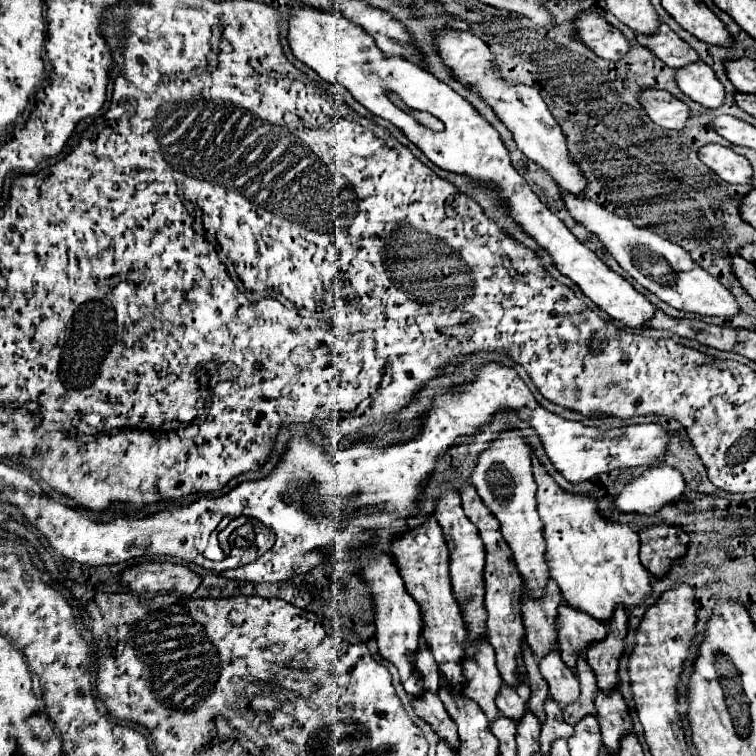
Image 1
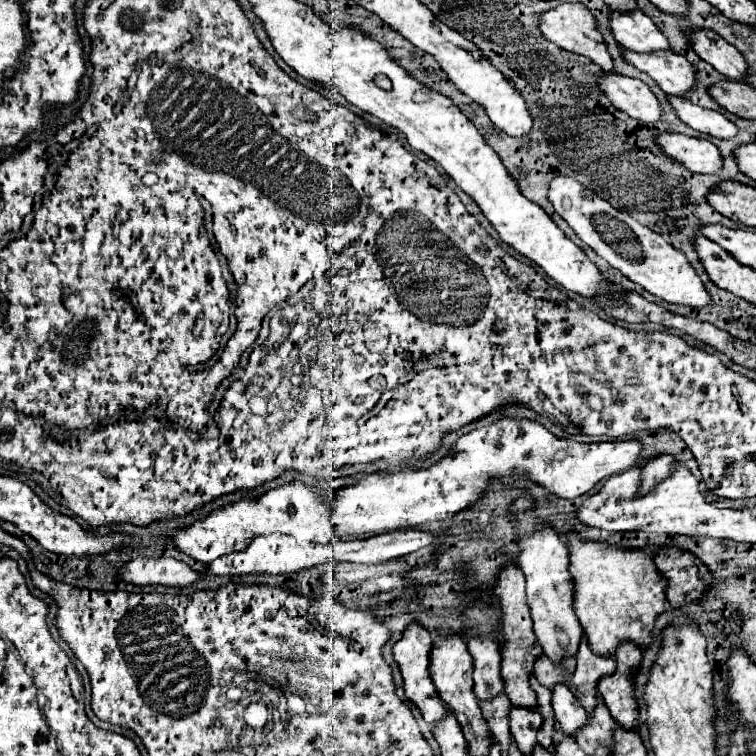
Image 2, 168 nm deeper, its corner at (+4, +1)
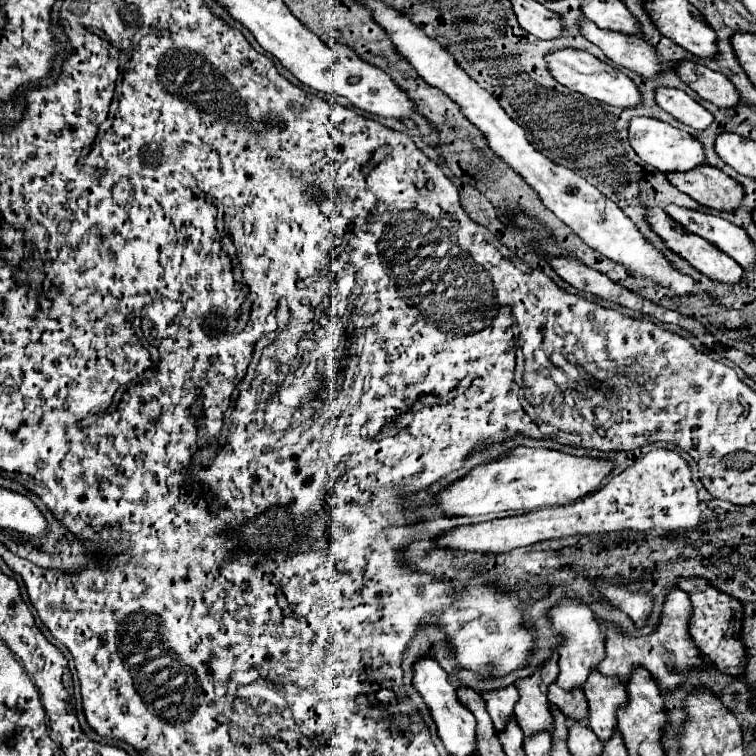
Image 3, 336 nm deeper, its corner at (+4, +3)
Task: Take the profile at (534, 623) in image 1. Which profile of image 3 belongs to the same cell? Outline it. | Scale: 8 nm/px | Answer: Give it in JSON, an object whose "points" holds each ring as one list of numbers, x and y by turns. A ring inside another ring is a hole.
{"points":[[551,684,549,686,549,702,557,708,561,708,563,714,567,714,567,718,571,720,581,720,585,722,587,718,587,698,581,690,561,690,559,686]]}

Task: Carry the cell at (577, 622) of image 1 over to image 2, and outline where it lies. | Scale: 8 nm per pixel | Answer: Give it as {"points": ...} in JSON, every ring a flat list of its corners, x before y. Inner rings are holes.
{"points":[[585,634,581,638,581,644,579,644,579,650,577,650,577,666,575,666,575,672,571,674,569,678,569,690,577,696,577,700,581,702,581,706,587,710,587,714,593,712,593,706,595,706,595,694,597,694,597,680,605,674,611,674,615,672,615,660,609,658,609,656,597,656,591,648,589,648,589,642,585,640]]}

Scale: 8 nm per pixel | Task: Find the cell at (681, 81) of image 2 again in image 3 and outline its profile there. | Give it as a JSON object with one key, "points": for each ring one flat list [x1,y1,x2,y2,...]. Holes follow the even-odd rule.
{"points":[[581,20,581,34,589,42,599,46,603,54,615,64,629,68,645,78,659,76,657,54,647,40,633,38,633,34,617,34,613,30,601,30,595,22,589,20]]}

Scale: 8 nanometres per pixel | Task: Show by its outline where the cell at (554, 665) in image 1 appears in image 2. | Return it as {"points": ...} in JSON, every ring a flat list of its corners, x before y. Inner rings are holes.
{"points":[[555,684,551,692,553,692,551,704,553,704,555,720,559,722,559,728,567,734,575,734,575,730,581,728,587,720,585,708,577,704,577,698,573,696,573,692,569,692,565,684]]}

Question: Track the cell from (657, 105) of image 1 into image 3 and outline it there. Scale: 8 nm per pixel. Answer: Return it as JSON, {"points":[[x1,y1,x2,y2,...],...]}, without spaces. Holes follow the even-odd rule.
{"points":[[575,48,551,50,545,56,545,62,547,62,547,70,551,72,551,76,559,84,567,86,573,92,579,92,579,94,583,94,587,98,595,98,595,100,601,100,605,104,619,106,619,108,631,108,631,106,641,104,641,96,639,96,639,90,637,90,635,82,629,76,625,76,623,72,619,72,619,70,611,68,609,64,601,62,599,58,595,58,589,52,575,50]]}

